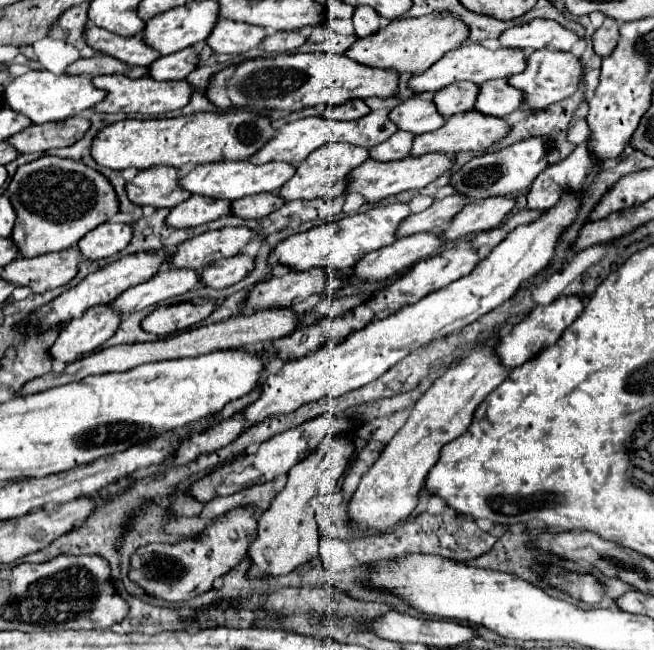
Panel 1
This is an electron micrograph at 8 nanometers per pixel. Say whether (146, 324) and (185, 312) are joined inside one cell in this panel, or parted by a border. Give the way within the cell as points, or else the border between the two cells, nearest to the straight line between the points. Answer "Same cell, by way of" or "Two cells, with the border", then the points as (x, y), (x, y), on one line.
Same cell, by way of (165, 315)

